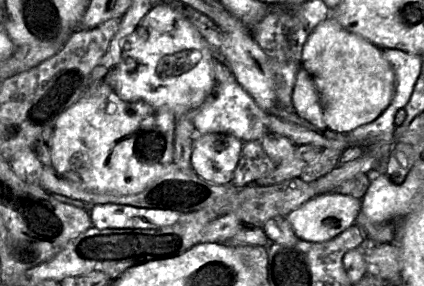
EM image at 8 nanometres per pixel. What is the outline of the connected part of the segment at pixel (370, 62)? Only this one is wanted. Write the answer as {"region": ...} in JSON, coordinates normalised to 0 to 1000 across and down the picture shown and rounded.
{"region":[[[781,56],[729,122],[712,178],[710,238],[738,273],[771,451],[802,469],[882,423],[932,329],[932,259],[901,168],[818,108]]]}

